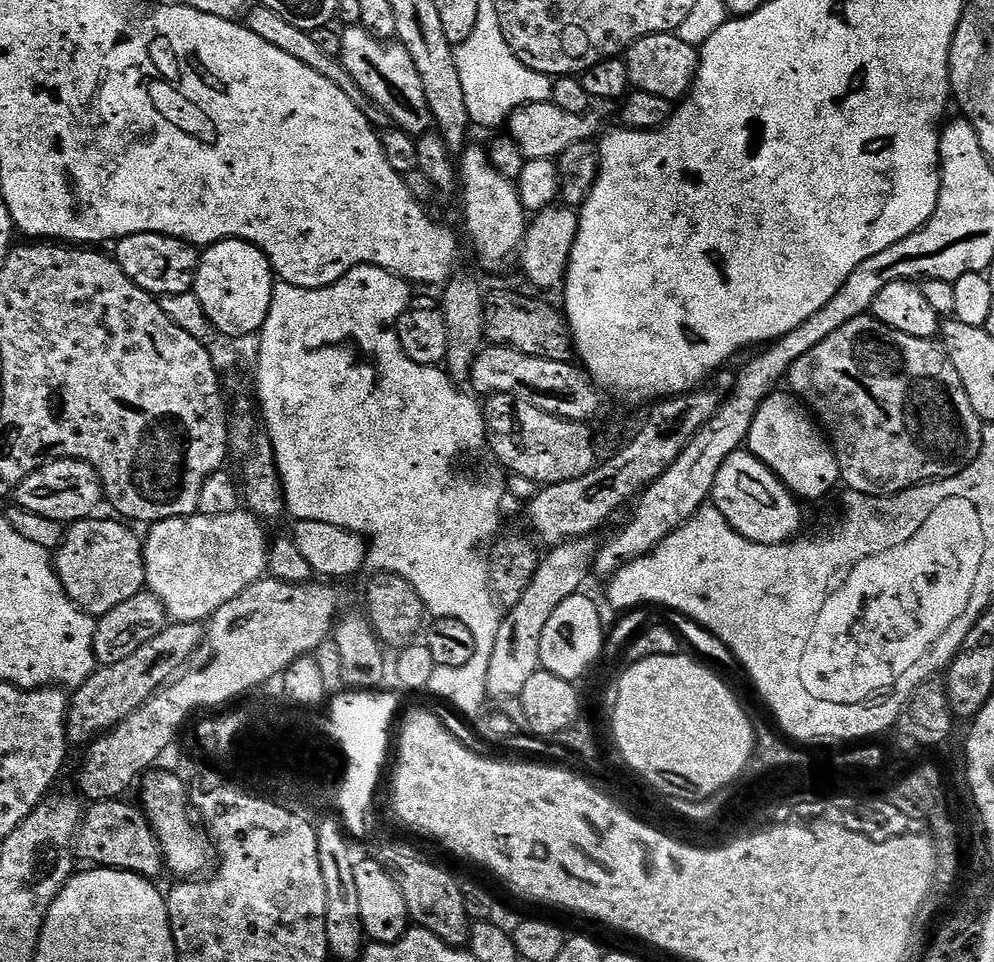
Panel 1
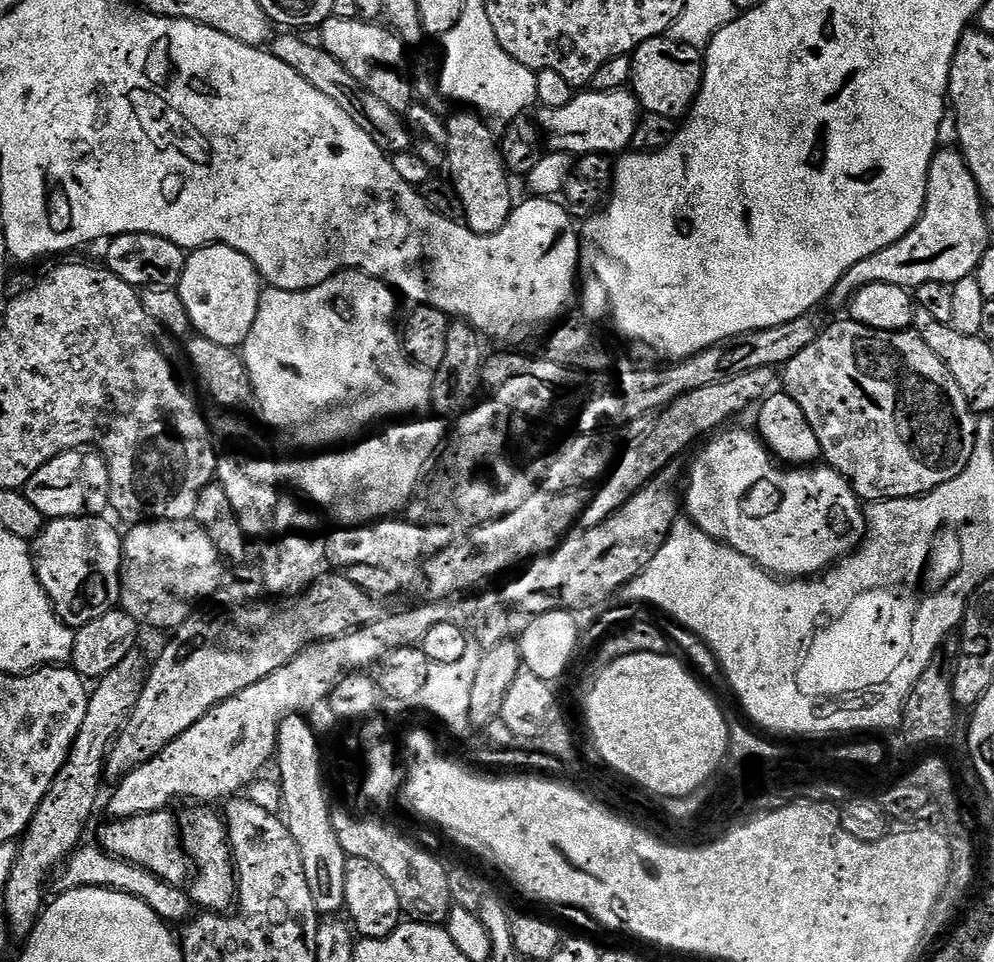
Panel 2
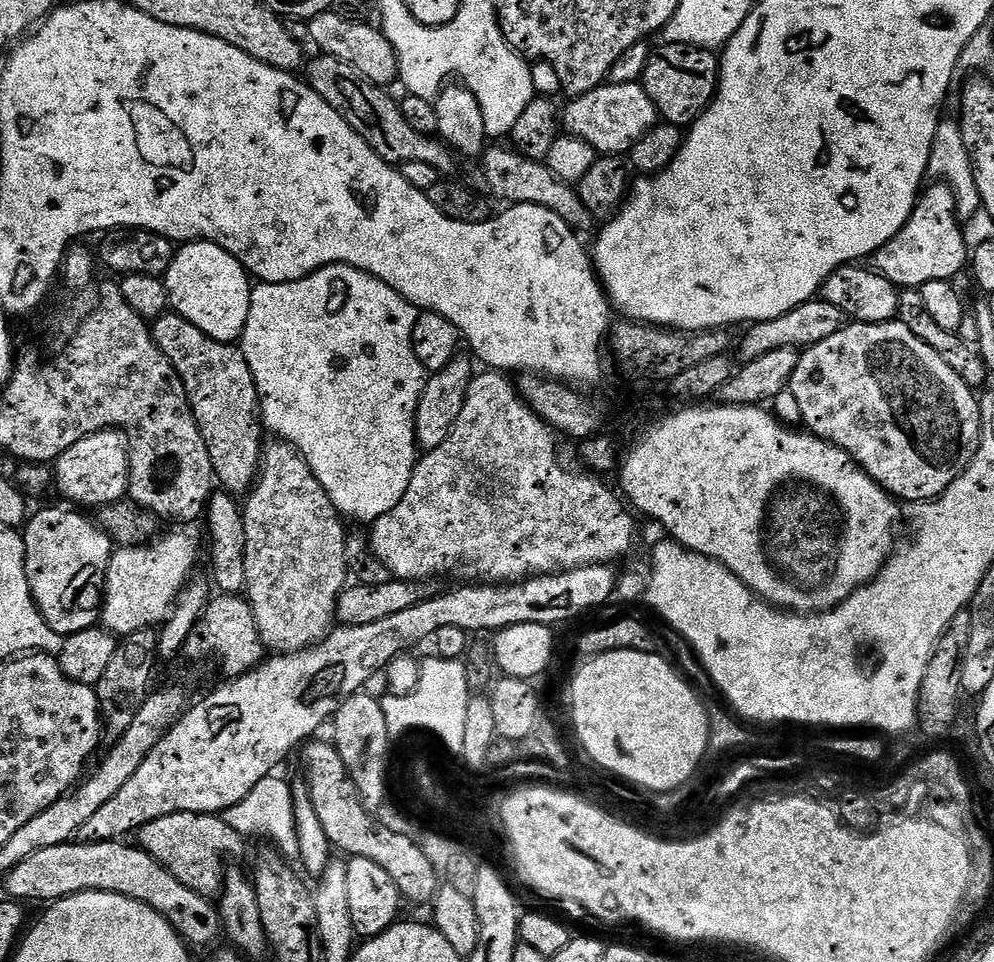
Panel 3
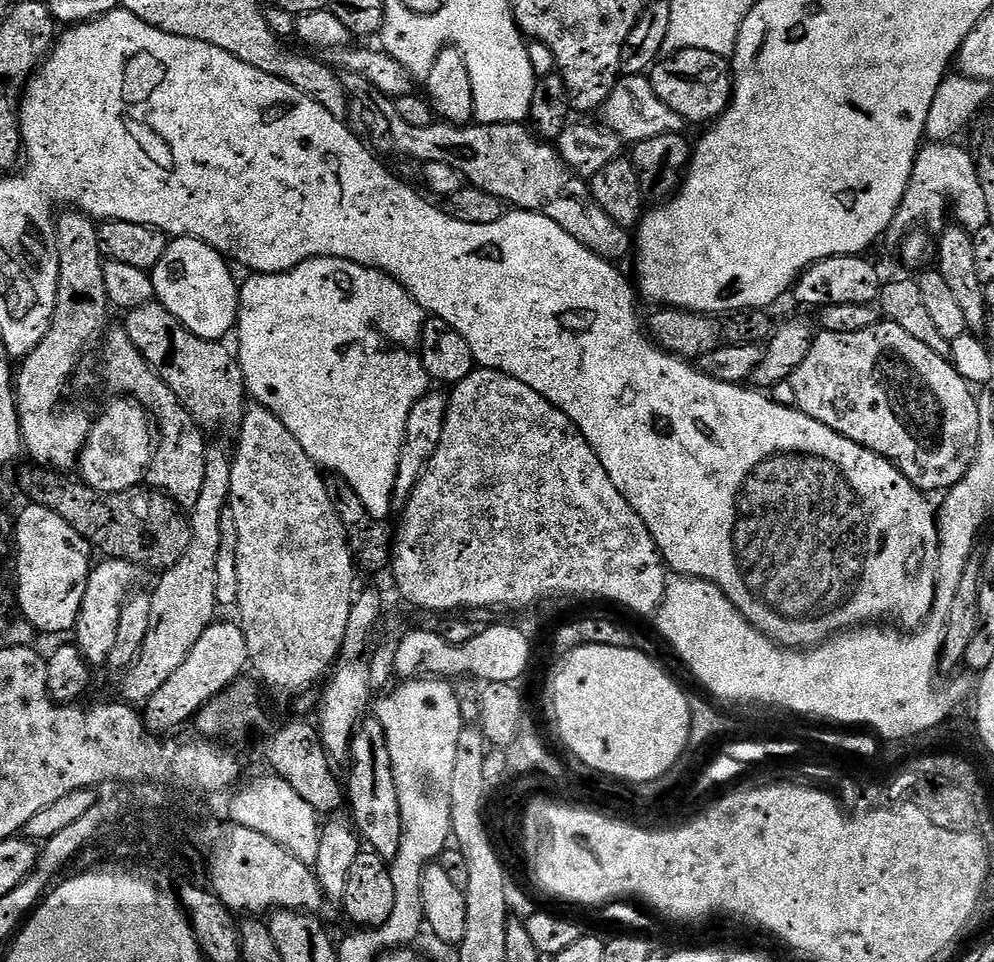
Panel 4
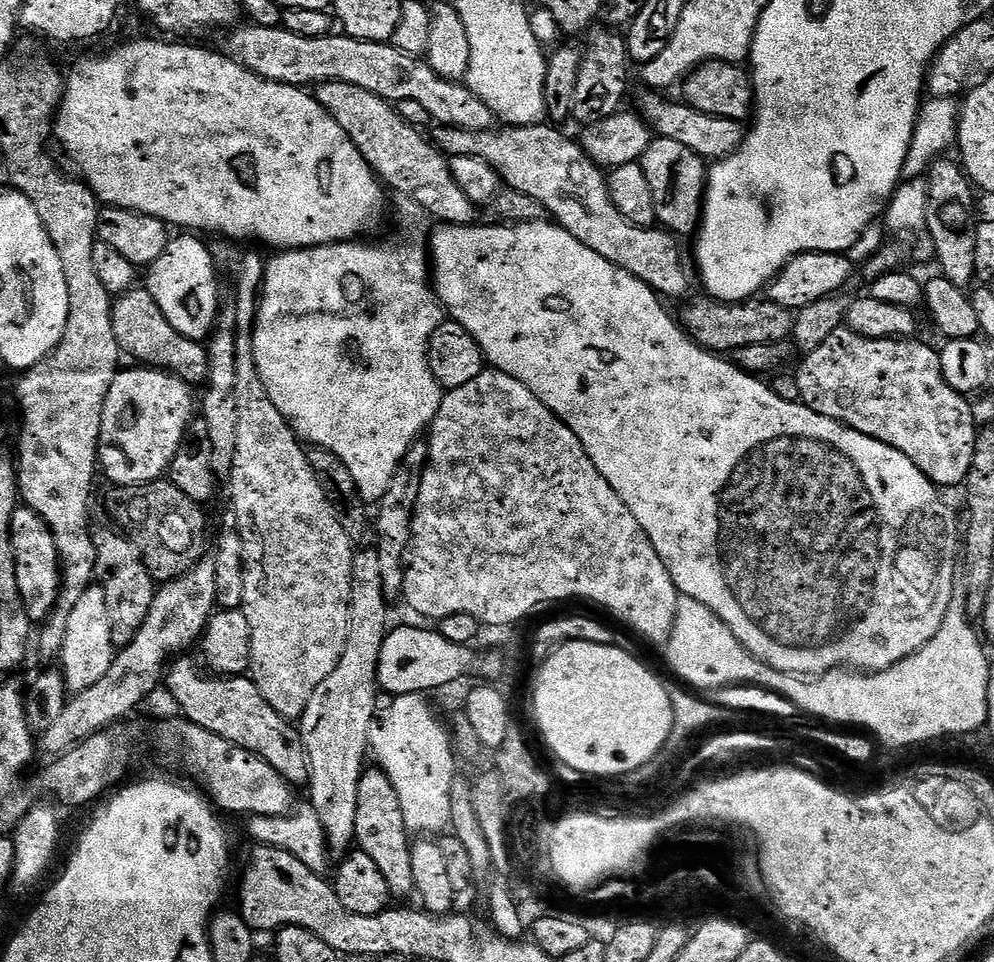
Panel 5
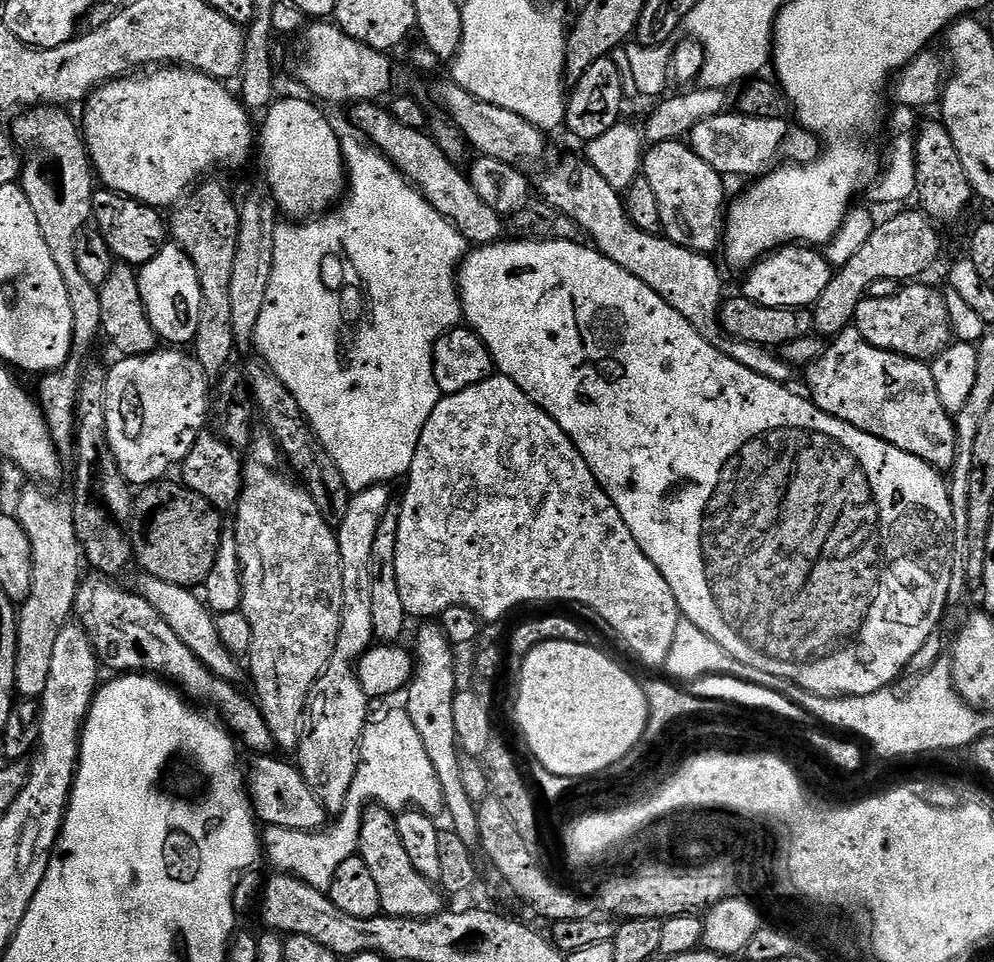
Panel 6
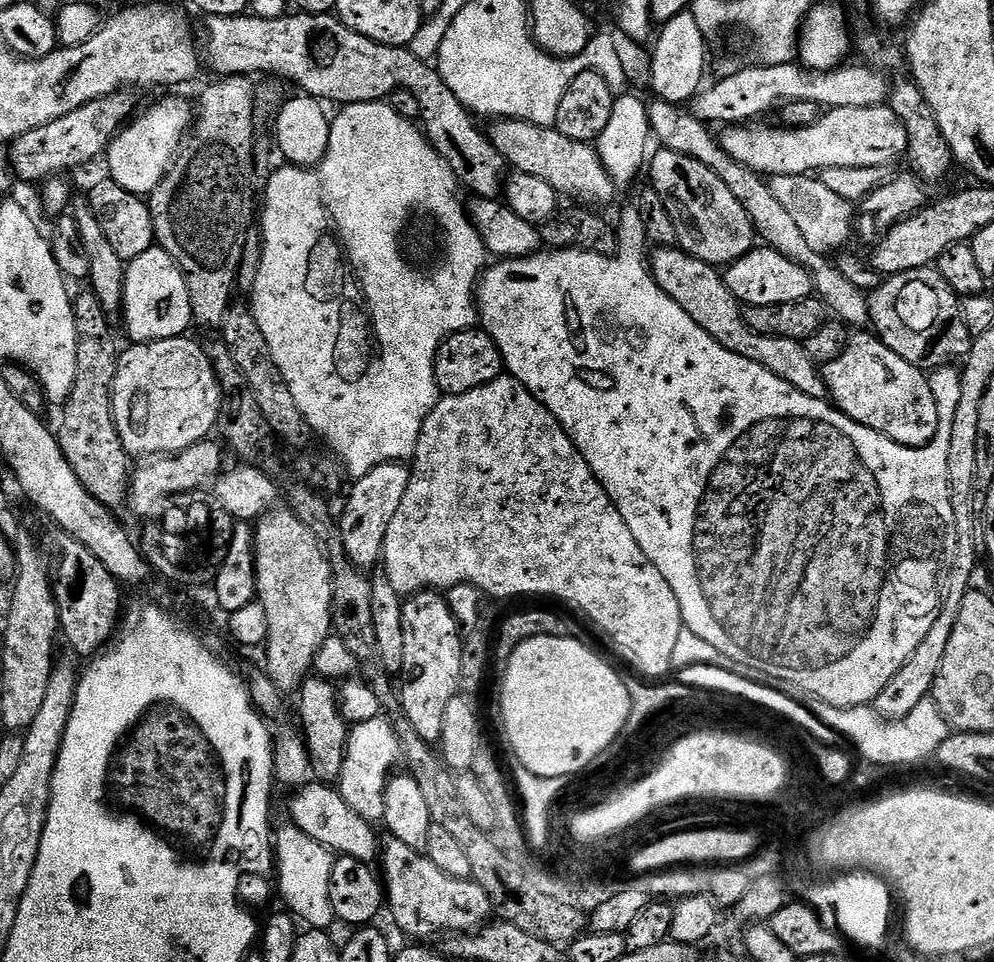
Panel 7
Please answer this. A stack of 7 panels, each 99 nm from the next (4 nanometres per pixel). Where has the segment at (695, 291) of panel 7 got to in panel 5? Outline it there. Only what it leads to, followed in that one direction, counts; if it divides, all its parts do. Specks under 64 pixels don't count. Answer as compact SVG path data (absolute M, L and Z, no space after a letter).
M541 122L527 124L525 128L500 126L486 132L442 127L435 131L434 143L445 156L480 158L495 170L511 191L530 194L534 202L542 202L545 213L555 223L578 238L582 246L590 246L594 254L602 254L606 262L614 262L614 266L626 270L633 280L646 282L669 301L683 301L689 295L687 292L692 288L692 280L694 284L694 276L680 261L677 237L656 226L639 228L626 222L626 218L618 214L614 202L610 202L605 173L581 151L573 137L571 140L566 133L560 132L564 130Z

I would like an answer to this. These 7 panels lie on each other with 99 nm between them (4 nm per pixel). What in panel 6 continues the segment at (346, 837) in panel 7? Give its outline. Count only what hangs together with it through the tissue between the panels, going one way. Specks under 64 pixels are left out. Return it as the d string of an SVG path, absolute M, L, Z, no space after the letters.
M272 754L257 755L253 759L256 761L246 768L248 798L257 821L267 827L285 827L286 830L315 832L323 829L329 823L330 813L324 809L322 802L318 802L314 790L306 786L299 767L274 757Z

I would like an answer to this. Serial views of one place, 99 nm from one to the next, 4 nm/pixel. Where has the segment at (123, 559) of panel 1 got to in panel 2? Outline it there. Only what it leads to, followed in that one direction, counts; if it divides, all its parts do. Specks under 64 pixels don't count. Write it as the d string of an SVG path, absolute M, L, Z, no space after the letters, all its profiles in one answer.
M71 516L48 520L38 542L31 545L36 577L46 590L62 623L75 630L113 611L120 602L120 571L124 565L121 529L99 516Z

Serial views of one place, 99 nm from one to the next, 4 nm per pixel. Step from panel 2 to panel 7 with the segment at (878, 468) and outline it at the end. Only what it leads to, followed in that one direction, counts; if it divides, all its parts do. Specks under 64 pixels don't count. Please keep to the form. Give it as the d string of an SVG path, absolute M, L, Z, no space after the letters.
M857 331L849 339L846 350L838 358L834 358L834 362L823 365L822 371L828 400L854 422L882 434L887 440L898 442L904 448L923 448L937 439L937 407L930 394L930 382L925 369L910 366L906 358L898 358L898 354L894 354L894 350L887 348L871 331Z

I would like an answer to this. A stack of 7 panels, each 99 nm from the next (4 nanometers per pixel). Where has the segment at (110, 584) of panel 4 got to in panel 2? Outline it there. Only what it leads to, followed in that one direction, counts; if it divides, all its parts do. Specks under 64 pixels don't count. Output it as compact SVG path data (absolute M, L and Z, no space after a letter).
M194 519L190 520L153 520L151 522L136 522L131 525L129 532L123 533L124 538L124 565L120 571L120 602L119 607L123 611L136 619L137 625L144 626L149 624L152 628L169 628L175 630L192 615L196 604L199 600L207 601L215 592L225 583L224 568L226 569L226 561L223 556L220 556L219 551L215 548L214 542L211 540L210 534L207 533L202 525L197 524Z

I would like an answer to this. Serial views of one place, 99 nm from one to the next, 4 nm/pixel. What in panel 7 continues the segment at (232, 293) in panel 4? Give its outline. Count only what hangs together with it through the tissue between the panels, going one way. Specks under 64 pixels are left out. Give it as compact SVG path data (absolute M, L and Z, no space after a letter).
M153 246L146 250L146 254L138 254L138 258L127 261L124 270L123 316L124 324L128 327L129 341L132 342L183 336L189 331L188 327L193 327L186 278L164 248Z

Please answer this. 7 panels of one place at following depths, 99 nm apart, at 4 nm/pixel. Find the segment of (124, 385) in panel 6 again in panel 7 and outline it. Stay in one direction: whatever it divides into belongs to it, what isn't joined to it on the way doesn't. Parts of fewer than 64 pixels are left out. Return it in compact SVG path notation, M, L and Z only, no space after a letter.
M187 335L166 338L165 340L149 340L147 342L136 342L125 347L120 354L118 370L114 378L112 387L112 409L114 410L114 422L118 426L118 434L122 438L122 446L128 452L129 457L144 456L140 458L159 458L169 454L175 454L186 450L190 446L199 444L201 440L207 440L213 435L216 427L216 419L220 413L220 383L216 377L217 365L210 362L210 358L205 354L203 347L199 343L188 340Z

